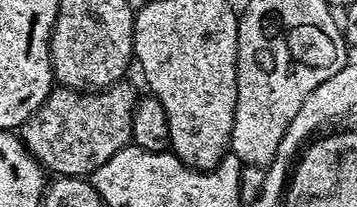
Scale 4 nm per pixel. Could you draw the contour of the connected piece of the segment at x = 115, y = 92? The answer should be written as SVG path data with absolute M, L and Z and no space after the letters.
M128 81L96 92L71 90L58 85L39 104L39 108L19 128L19 137L31 156L53 176L91 176L115 152L130 145L132 139L132 116L139 101Z

